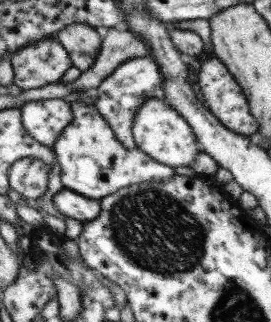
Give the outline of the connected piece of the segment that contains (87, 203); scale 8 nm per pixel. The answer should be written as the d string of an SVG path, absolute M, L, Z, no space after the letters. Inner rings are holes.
M62 188L53 197L54 206L64 216L78 220L96 220L102 212L100 199L88 198L68 188Z

